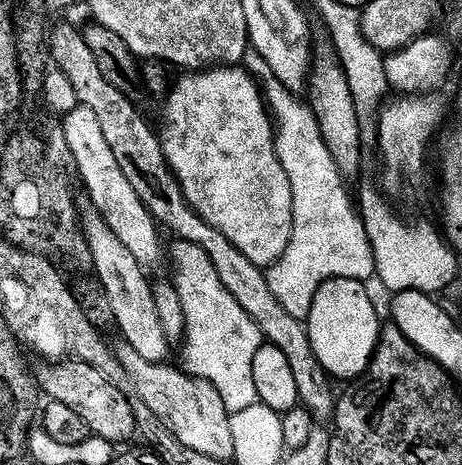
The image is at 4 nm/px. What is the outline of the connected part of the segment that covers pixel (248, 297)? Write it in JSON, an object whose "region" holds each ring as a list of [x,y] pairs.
{"region":[[[54,22],[49,32],[49,49],[53,53],[53,60],[61,68],[62,76],[67,80],[68,90],[75,96],[78,104],[90,108],[99,117],[103,135],[107,137],[107,143],[111,145],[127,181],[131,181],[131,189],[139,193],[139,201],[143,201],[149,214],[164,230],[166,227],[173,237],[199,245],[211,257],[221,280],[239,301],[239,305],[243,305],[247,314],[259,324],[262,336],[283,349],[292,372],[295,373],[298,400],[311,412],[314,420],[328,420],[335,411],[335,391],[333,395],[333,387],[329,384],[331,376],[311,349],[304,322],[291,317],[291,313],[287,313],[287,309],[283,309],[283,305],[275,301],[275,293],[271,293],[271,285],[267,285],[265,280],[265,271],[253,264],[231,241],[227,241],[221,230],[210,225],[185,199],[181,184],[165,159],[158,132],[149,128],[148,121],[133,104],[134,100],[124,95],[111,81],[107,81],[107,77],[103,77],[103,69],[99,69],[91,49],[87,49],[84,34],[80,30],[76,31],[69,23]]]}

